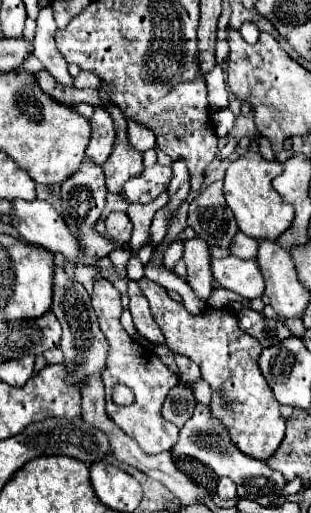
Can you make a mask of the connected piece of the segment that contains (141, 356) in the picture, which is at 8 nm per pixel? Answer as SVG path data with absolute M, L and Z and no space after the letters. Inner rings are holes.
M97 279L95 281L95 295L93 295L93 309L97 313L99 319L99 327L109 343L109 353L107 353L107 361L105 361L105 371L103 371L103 383L105 383L105 411L107 417L129 437L133 437L137 441L137 445L147 453L147 455L155 455L161 451L169 451L173 449L173 445L177 443L177 433L179 429L165 421L161 415L161 407L163 401L167 397L167 393L179 383L179 377L175 373L171 373L161 359L155 355L153 349L143 347L141 343L137 343L135 339L131 339L131 335L123 329L119 315L123 311L121 307L121 293L107 281L107 279ZM117 383L125 383L135 391L135 401L127 407L121 407L117 403L113 403L111 399L111 389Z

